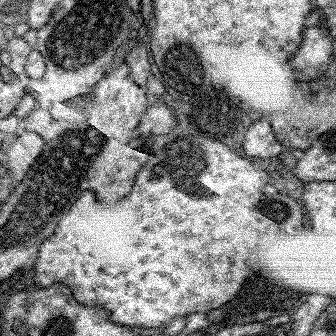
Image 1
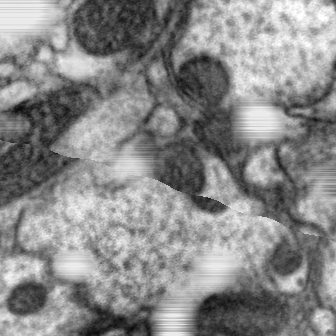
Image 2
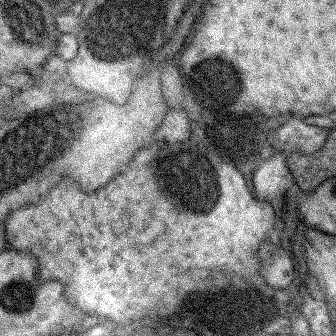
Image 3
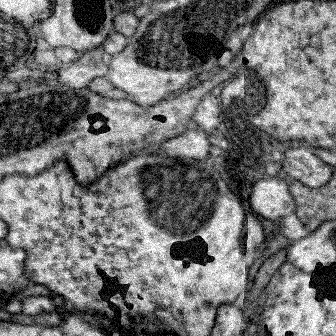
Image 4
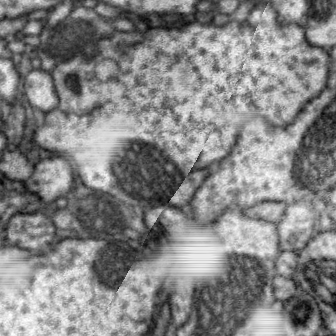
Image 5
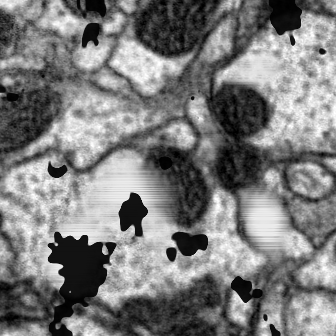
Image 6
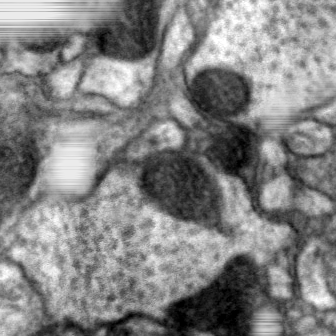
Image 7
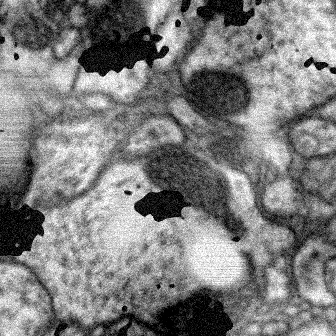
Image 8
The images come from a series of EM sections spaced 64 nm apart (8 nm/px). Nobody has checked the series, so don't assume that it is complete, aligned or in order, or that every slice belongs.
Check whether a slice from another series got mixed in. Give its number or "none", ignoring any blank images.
none

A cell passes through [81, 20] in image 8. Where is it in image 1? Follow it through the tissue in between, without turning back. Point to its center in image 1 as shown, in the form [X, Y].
[19, 50]

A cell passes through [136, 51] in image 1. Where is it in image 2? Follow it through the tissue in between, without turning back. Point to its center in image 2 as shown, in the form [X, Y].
[157, 74]

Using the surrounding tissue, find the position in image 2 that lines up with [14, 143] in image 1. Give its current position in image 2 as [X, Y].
[1, 88]

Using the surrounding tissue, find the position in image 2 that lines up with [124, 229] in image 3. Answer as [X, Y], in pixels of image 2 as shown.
[143, 229]

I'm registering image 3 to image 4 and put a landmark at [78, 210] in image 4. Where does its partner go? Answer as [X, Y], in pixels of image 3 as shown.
[91, 219]

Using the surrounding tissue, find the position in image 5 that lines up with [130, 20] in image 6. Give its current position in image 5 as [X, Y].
[271, 273]

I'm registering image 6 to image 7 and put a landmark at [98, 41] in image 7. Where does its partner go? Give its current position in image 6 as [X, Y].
[139, 26]

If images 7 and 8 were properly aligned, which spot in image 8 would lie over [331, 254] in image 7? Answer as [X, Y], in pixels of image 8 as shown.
[328, 255]

